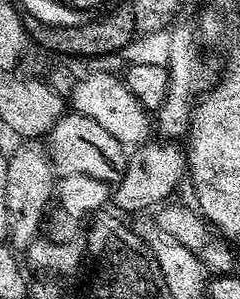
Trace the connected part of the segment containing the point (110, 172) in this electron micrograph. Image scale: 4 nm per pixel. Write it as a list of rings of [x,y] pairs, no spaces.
[[[64,113],[48,132],[48,154],[54,170],[59,176],[84,174],[85,177],[98,178],[102,182],[117,185],[126,171],[128,158],[127,148],[108,129],[96,125],[92,117],[84,117],[77,113]]]

